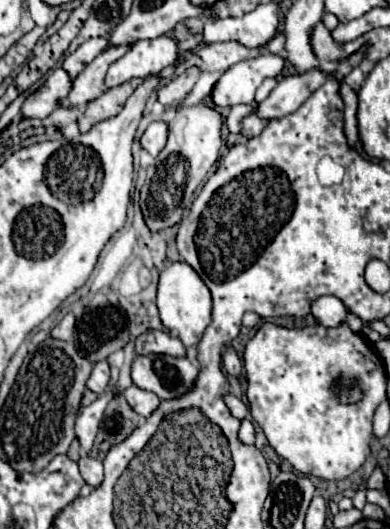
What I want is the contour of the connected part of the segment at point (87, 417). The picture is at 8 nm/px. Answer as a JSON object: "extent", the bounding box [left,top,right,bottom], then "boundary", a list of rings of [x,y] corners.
{"extent":[74,369,118,453],"boundary":[[[112,369],[112,379],[110,379],[110,385],[108,389],[88,407],[82,409],[82,413],[76,417],[76,425],[74,425],[74,431],[76,431],[76,439],[80,441],[80,449],[82,453],[90,453],[92,447],[94,447],[94,439],[96,439],[96,433],[98,433],[98,427],[100,427],[100,421],[104,417],[104,409],[108,405],[108,401],[114,397],[114,383],[118,379],[118,371]]]}

